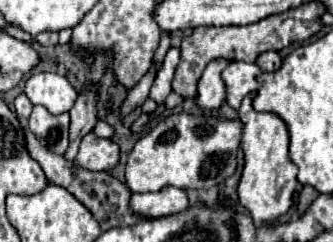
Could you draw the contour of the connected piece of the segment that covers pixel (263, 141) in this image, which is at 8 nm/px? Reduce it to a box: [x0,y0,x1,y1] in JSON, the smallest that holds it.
[238,93,296,225]

